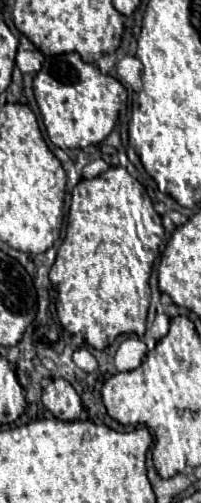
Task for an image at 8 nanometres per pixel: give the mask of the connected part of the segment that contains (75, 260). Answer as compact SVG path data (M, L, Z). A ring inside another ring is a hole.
M111 166L95 178L83 178L73 188L67 234L49 272L61 326L97 350L107 348L119 334L143 336L151 268L160 255L163 234L151 198L125 168Z

